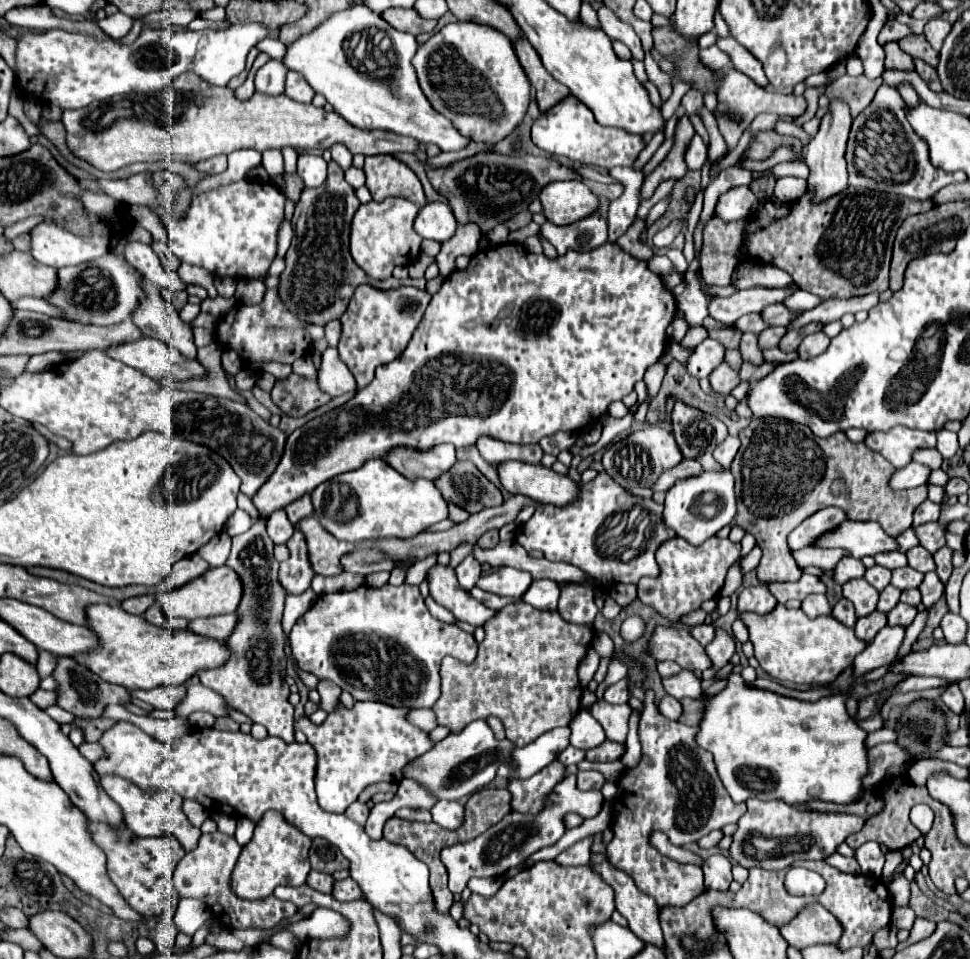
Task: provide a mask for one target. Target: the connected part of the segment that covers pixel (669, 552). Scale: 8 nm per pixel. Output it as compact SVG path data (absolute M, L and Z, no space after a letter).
M674 537L660 545L656 553L656 561L660 567L658 577L644 577L638 583L638 599L644 605L656 609L662 617L676 623L686 613L700 607L702 601L712 599L724 587L724 579L728 567L740 557L740 543L732 543L730 539L708 537L702 545L690 545L682 537Z

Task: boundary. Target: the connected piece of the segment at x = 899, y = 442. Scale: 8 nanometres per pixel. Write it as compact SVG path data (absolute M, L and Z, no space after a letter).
M894 427L886 433L868 433L864 439L868 449L876 449L880 455L884 455L894 467L904 467L912 459L912 451L918 447L934 447L936 437L930 431L914 431L906 427Z

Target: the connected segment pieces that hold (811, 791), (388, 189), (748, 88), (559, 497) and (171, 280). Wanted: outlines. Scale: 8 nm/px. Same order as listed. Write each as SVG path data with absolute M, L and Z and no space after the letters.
M692 671L666 677L662 679L662 685L668 695L678 700L692 698L702 701L704 715L698 723L696 741L702 749L714 755L718 777L734 803L756 797L762 801L782 799L790 805L804 803L808 799L824 799L846 805L858 799L860 777L866 773L866 731L850 719L844 707L844 695L830 695L818 701L798 701L766 689L754 689L738 673L730 673L726 687L716 695L706 695L700 687L700 679L694 677Z
M370 155L364 163L366 187L374 201L386 197L404 197L416 205L426 205L424 189L416 173L392 155Z
M728 69L722 73L722 81L718 87L718 125L728 141L728 145L734 149L740 135L744 129L754 121L756 115L760 113L774 113L774 115L786 115L786 117L798 117L806 111L806 99L804 97L794 97L794 95L784 95L784 93L770 93L764 87L758 87L752 79L748 79L744 73L736 69Z
M504 461L498 467L502 485L512 493L530 497L536 503L566 505L576 495L580 485L568 475L560 475L544 465L528 465L520 461Z
M130 241L124 247L124 257L126 261L140 273L144 273L156 287L160 289L170 289L172 293L178 291L180 285L184 285L176 273L170 273L164 269L160 263L160 257L152 251L150 245L140 243L140 241Z

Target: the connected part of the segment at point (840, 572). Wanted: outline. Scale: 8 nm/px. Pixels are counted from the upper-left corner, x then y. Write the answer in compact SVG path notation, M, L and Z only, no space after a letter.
M844 557L842 561L838 561L838 567L834 567L832 571L832 579L838 583L838 585L844 585L846 581L852 581L852 579L858 579L864 575L864 563L860 559L854 559L854 557Z

